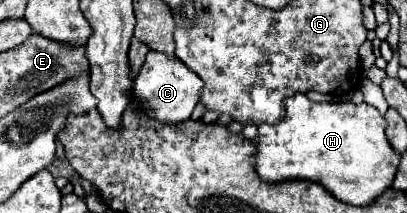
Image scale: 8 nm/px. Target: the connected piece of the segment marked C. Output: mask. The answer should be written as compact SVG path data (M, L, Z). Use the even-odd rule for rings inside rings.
M159 51L147 53L147 59L139 71L139 77L133 83L133 93L141 105L141 115L155 117L159 121L169 121L169 123L185 121L191 117L191 113L199 101L201 89L203 89L203 81L199 77L195 77L195 73L191 69L187 69L187 65L183 65L179 59L167 57L165 53L159 53Z

